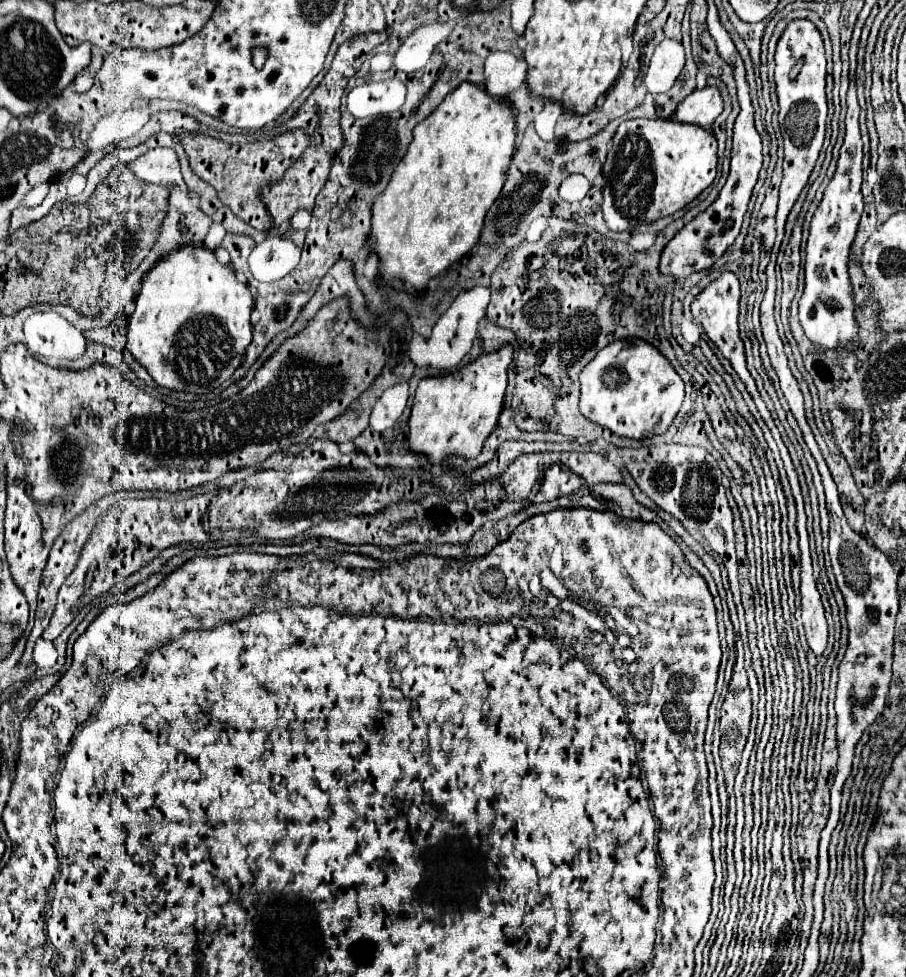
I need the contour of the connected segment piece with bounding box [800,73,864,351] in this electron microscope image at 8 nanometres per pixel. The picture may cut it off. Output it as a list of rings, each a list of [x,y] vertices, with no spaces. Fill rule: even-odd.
[[[850,73],[850,89],[848,89],[848,113],[846,113],[846,137],[840,149],[840,159],[834,171],[832,181],[828,183],[824,197],[812,217],[810,235],[806,243],[806,285],[800,297],[800,323],[808,335],[808,339],[826,349],[848,349],[848,345],[856,343],[858,325],[854,319],[854,303],[852,303],[852,285],[848,277],[848,255],[850,245],[854,241],[858,221],[864,209],[862,203],[862,139],[858,127],[860,105],[856,99],[856,83]]]

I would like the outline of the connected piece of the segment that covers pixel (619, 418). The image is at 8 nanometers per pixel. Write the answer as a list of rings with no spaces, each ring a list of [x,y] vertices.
[[[616,339],[608,343],[580,373],[580,413],[592,423],[628,439],[662,435],[674,421],[682,399],[684,381],[670,361],[642,339]]]

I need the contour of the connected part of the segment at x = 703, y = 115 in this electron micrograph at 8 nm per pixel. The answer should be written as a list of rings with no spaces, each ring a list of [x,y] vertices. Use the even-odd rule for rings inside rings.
[[[704,87],[692,91],[676,109],[674,119],[680,123],[692,123],[700,125],[704,129],[710,129],[716,117],[722,113],[722,95],[716,87]]]

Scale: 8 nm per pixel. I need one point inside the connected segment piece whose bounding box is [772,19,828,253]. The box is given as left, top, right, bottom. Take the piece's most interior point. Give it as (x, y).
(800, 63)

